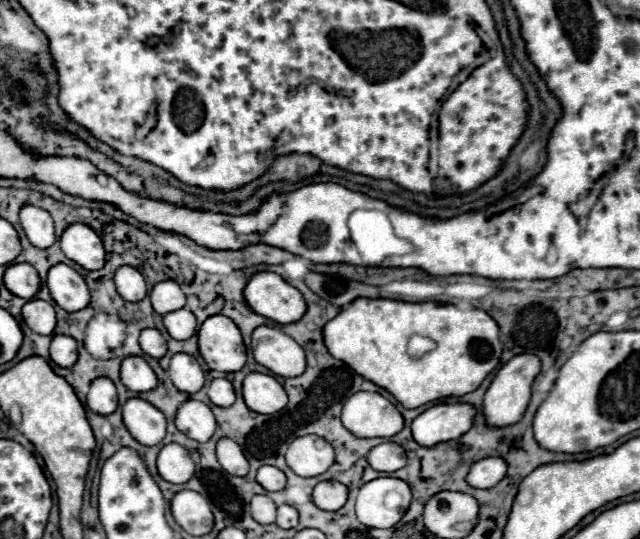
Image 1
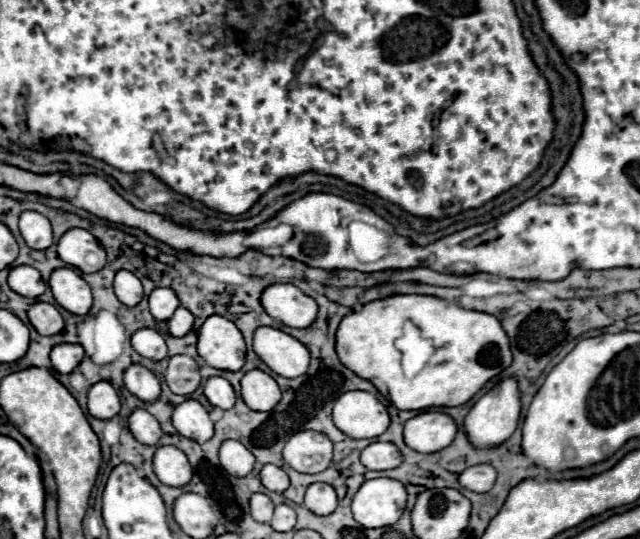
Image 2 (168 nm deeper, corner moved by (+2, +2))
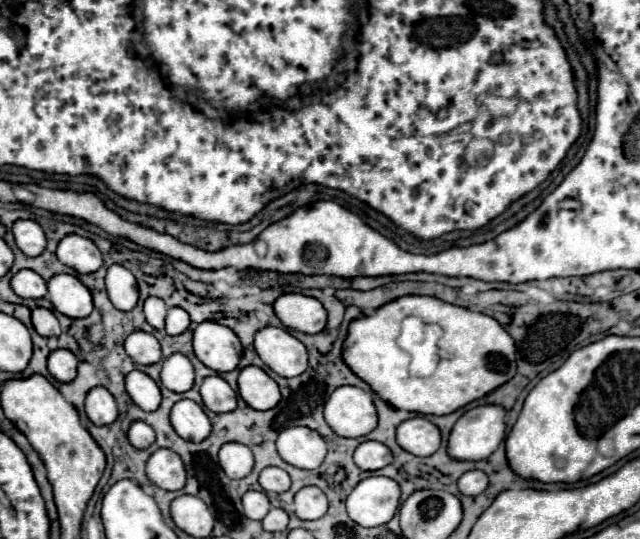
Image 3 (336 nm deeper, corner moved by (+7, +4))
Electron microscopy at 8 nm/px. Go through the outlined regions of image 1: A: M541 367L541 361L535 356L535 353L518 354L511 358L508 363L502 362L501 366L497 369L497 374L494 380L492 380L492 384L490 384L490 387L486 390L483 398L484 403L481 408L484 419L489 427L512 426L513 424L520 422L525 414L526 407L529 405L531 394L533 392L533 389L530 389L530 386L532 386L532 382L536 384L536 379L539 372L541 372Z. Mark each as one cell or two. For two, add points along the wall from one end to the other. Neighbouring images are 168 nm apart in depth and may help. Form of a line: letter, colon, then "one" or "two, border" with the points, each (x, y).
A: one

